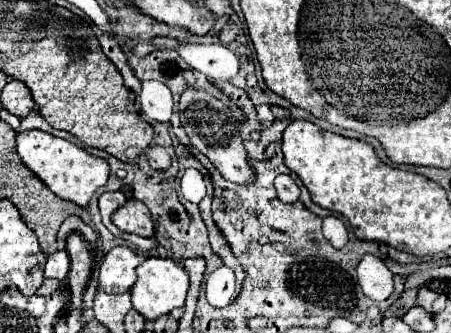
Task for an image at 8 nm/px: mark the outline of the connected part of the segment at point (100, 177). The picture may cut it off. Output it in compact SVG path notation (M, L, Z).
M26 130L16 136L16 152L20 154L22 162L58 196L64 200L72 200L78 206L88 204L92 194L102 188L108 180L108 162L88 154L86 150L78 148L72 142L56 138L42 130Z

